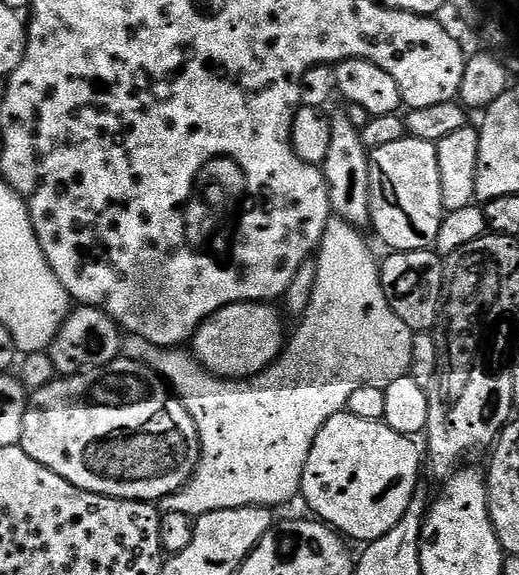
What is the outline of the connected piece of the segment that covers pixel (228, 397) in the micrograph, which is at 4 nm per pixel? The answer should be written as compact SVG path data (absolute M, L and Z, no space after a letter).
M334 216L327 223L315 254L315 291L304 317L300 318L301 329L294 333L292 330L281 356L264 373L255 377L214 377L197 362L192 352L184 348L152 345L147 343L147 339L132 335L124 338L124 356L130 361L148 365L165 378L183 407L187 407L191 419L195 419L195 427L199 431L201 458L193 478L160 501L162 514L182 513L188 519L196 519L211 511L256 505L278 507L288 501L298 500L303 483L303 467L307 467L307 455L311 455L311 443L315 443L315 435L323 431L327 419L346 412L351 395L355 395L359 387L379 387L385 390L391 383L395 383L395 379L408 374L415 333L391 309L381 285L378 258L373 258L365 236L362 230L341 217Z

